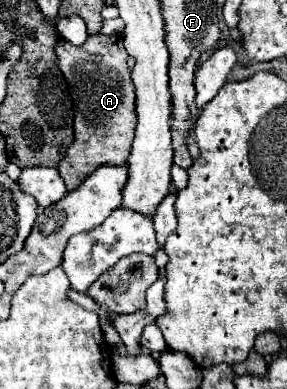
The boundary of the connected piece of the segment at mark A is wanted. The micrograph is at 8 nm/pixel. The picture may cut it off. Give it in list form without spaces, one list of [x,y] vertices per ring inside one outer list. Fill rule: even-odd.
[[[95,34],[81,46],[59,40],[55,52],[75,104],[75,140],[69,144],[57,170],[65,180],[67,190],[75,190],[99,164],[123,164],[127,160],[137,124],[135,92],[121,34]]]

